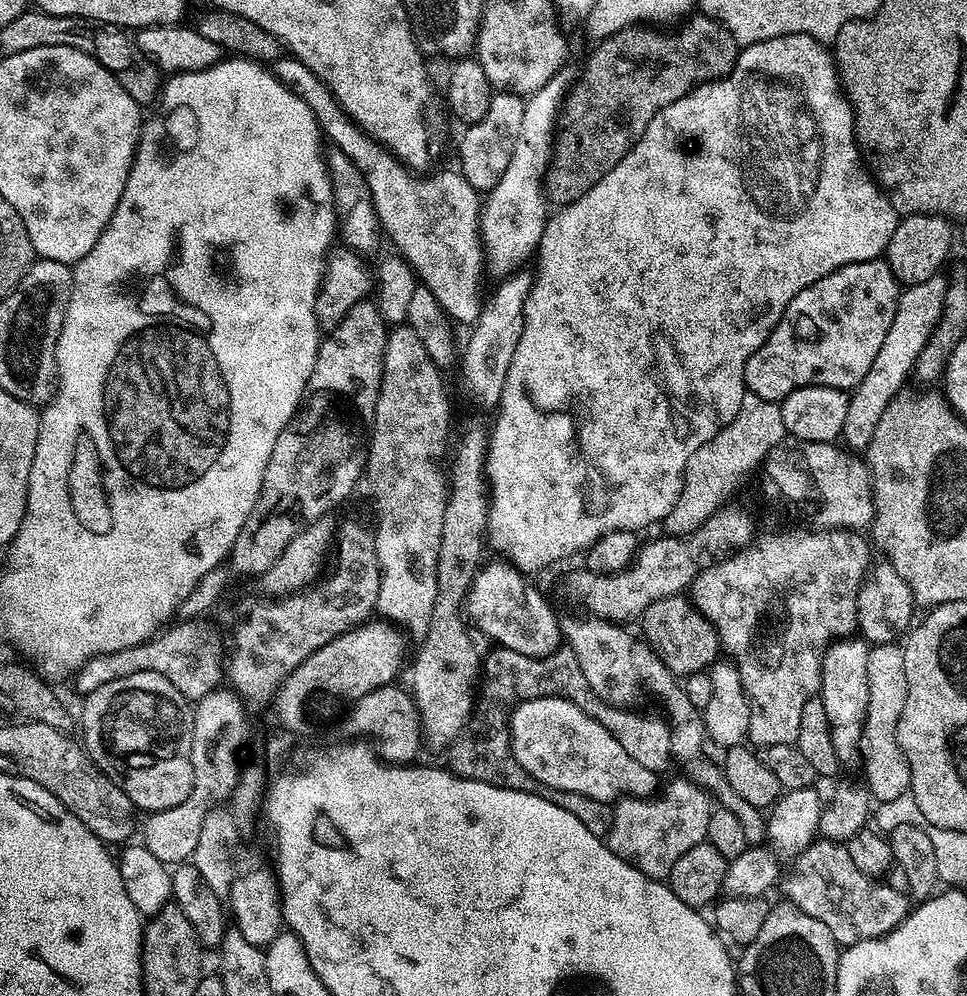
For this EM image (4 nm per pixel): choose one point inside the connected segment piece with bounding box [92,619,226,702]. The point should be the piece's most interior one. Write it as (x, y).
(190, 654)

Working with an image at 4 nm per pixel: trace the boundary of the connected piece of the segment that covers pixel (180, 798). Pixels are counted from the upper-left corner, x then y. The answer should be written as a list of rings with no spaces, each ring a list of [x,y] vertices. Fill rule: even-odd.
[[[96,748],[93,764],[123,790],[133,809],[140,811],[141,808],[141,813],[147,814],[177,808],[186,802],[194,786],[194,766],[190,760],[184,760],[184,756],[156,756],[156,760],[144,768],[144,764],[136,764],[132,752],[136,752],[136,748],[124,748],[124,752],[104,752],[104,748]],[[116,756],[120,756],[120,760],[116,760]],[[124,756],[132,756],[132,760],[124,760]]]

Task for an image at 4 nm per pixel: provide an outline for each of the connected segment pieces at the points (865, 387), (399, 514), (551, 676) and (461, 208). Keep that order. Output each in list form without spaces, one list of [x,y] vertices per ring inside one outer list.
[[[937,274],[926,278],[926,282],[909,284],[901,291],[894,322],[890,322],[890,330],[886,330],[886,338],[874,357],[874,363],[870,370],[866,370],[866,378],[862,378],[862,382],[851,389],[846,406],[843,443],[846,442],[857,450],[867,448],[874,434],[874,426],[878,426],[888,403],[903,389],[900,387],[903,386],[904,379],[913,375],[917,358],[922,354],[926,342],[932,337],[932,332],[944,315],[948,281],[947,275]]]
[[[400,326],[395,329],[394,338],[389,339],[384,355],[384,373],[380,383],[380,393],[376,403],[374,427],[370,432],[370,439],[366,445],[366,480],[372,483],[372,500],[376,503],[376,524],[374,523],[374,535],[376,538],[376,553],[378,554],[378,566],[380,567],[380,589],[376,598],[376,612],[383,619],[410,631],[416,638],[422,638],[428,633],[428,623],[432,617],[432,611],[438,598],[438,546],[442,546],[442,518],[448,505],[448,485],[446,483],[446,453],[448,448],[448,427],[451,426],[452,412],[448,409],[448,392],[444,389],[444,380],[441,369],[426,354],[426,346],[416,337],[416,329],[412,326]]]
[[[496,646],[483,657],[482,676],[485,681],[493,680],[504,691],[501,693],[505,697],[517,701],[533,700],[539,696],[561,696],[563,700],[572,700],[580,707],[581,704],[596,704],[600,700],[581,674],[576,655],[569,650],[557,650],[550,656],[523,656],[509,648]]]
[[[288,54],[276,60],[274,71],[280,79],[316,116],[321,133],[332,139],[332,148],[346,154],[362,174],[374,202],[385,237],[396,243],[395,251],[408,261],[409,267],[438,298],[448,319],[457,325],[471,326],[480,317],[480,275],[485,275],[484,245],[480,242],[481,193],[466,182],[458,170],[440,172],[419,180],[400,163],[400,159],[382,144],[376,143],[340,108],[331,90],[295,56]]]

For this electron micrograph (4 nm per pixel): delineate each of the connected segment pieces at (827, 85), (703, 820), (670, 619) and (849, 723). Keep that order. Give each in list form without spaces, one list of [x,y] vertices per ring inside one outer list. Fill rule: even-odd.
[[[786,34],[778,38],[743,45],[739,49],[736,65],[730,70],[728,76],[698,85],[684,97],[678,98],[654,114],[650,126],[646,126],[645,132],[638,138],[636,144],[610,170],[610,174],[606,174],[606,178],[602,178],[602,182],[595,184],[574,203],[563,205],[559,210],[553,211],[549,215],[548,222],[542,230],[540,244],[535,250],[534,265],[536,264],[536,268],[534,267],[532,289],[524,306],[522,336],[518,338],[518,350],[514,350],[514,354],[510,358],[510,368],[506,370],[506,380],[502,382],[500,402],[494,412],[496,421],[492,424],[492,432],[490,428],[486,436],[488,445],[488,456],[484,460],[484,474],[488,485],[486,544],[487,547],[489,544],[496,551],[493,553],[497,557],[503,558],[515,566],[517,572],[525,574],[540,572],[543,568],[548,568],[551,564],[556,564],[559,560],[574,555],[575,552],[583,553],[592,547],[594,541],[602,538],[608,532],[636,532],[641,530],[640,528],[646,527],[647,524],[659,525],[664,521],[670,514],[670,510],[674,508],[675,503],[678,502],[678,496],[683,486],[683,474],[690,454],[693,454],[704,440],[714,438],[720,428],[731,422],[731,419],[737,414],[746,391],[744,363],[752,357],[754,350],[758,350],[762,346],[762,342],[766,342],[766,338],[770,338],[770,334],[774,330],[774,326],[778,326],[786,306],[790,306],[792,299],[802,290],[806,290],[806,286],[818,282],[818,278],[826,278],[826,274],[847,264],[881,259],[887,253],[890,238],[894,238],[898,214],[888,197],[880,189],[879,184],[876,183],[871,171],[866,167],[865,157],[860,151],[859,144],[856,143],[856,117],[852,115],[852,106],[842,91],[840,74],[836,71],[833,53],[829,49],[827,52],[824,48],[827,47],[821,41],[810,38],[806,34]]]
[[[687,778],[663,785],[655,798],[621,798],[612,808],[612,825],[606,843],[610,851],[652,880],[667,881],[674,862],[686,850],[705,843],[714,801],[704,789]]]
[[[687,595],[671,596],[654,602],[642,617],[648,647],[676,678],[683,678],[712,667],[721,655],[720,639],[714,626],[696,609]]]
[[[840,638],[824,651],[818,699],[822,706],[826,706],[826,722],[830,722],[830,738],[834,738],[834,754],[838,754],[844,766],[861,763],[860,739],[868,705],[866,662],[869,647],[869,641],[863,638]]]

